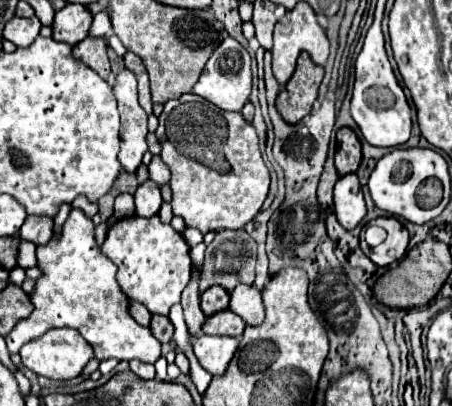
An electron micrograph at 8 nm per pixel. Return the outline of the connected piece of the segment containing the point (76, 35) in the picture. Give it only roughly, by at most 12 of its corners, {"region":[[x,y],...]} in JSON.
{"region":[[68,3],[56,11],[56,41],[76,45],[88,37],[92,13]]}

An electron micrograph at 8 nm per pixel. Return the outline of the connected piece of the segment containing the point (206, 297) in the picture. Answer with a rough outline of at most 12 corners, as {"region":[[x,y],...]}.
{"region":[[220,285],[202,293],[202,311],[212,313],[228,309],[230,293]]}

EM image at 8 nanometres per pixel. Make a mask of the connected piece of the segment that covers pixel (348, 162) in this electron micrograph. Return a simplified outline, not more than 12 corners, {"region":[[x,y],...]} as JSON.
{"region":[[348,127],[338,137],[338,175],[354,173],[362,159],[358,137]]}

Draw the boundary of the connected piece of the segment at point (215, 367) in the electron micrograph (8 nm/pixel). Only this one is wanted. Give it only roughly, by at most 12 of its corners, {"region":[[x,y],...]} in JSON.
{"region":[[202,333],[194,355],[212,375],[226,371],[236,349],[236,337]]}

